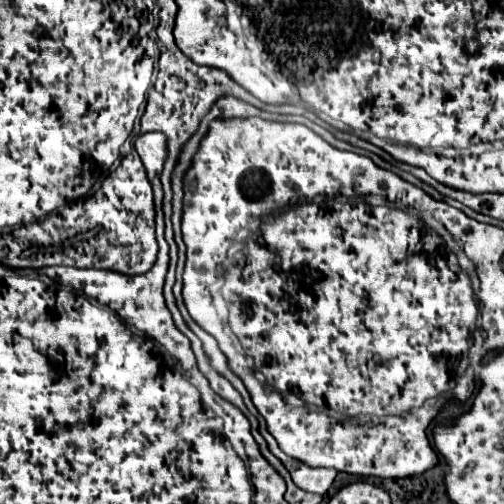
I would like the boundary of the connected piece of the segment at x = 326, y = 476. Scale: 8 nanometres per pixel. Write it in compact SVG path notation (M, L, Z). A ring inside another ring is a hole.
M258 415L258 419L260 419L260 433L262 433L262 437L266 439L270 451L286 465L286 469L288 469L290 475L292 475L292 481L294 481L300 489L304 489L304 491L322 493L322 495L324 495L324 493L328 491L328 487L332 485L334 477L336 477L336 469L324 469L324 467L314 469L314 467L304 465L304 463L298 461L298 459L288 457L286 453L282 453L282 449L280 449L278 443L276 443L276 439L268 433L266 421L264 421L260 415Z

